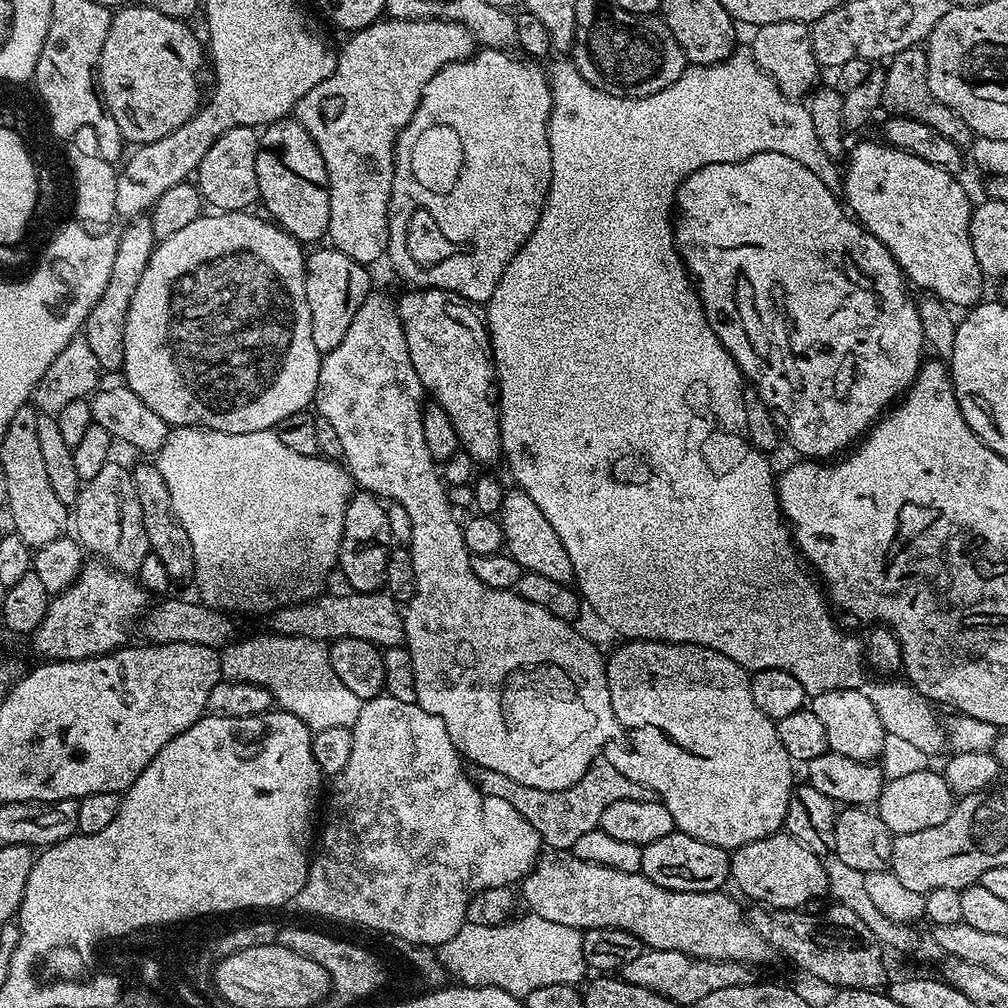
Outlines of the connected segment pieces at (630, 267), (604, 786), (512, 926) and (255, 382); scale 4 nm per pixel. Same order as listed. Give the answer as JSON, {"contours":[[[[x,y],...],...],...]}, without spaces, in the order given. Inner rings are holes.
{"contours":[[[[733,51],[732,57],[729,60],[723,60],[721,64],[689,67],[678,78],[678,82],[674,82],[670,87],[663,88],[661,92],[653,96],[641,96],[639,98],[606,94],[602,90],[590,86],[579,76],[575,67],[572,66],[567,66],[568,68],[562,69],[556,77],[551,77],[552,113],[548,115],[548,145],[550,146],[550,158],[552,159],[552,177],[548,183],[548,196],[544,200],[544,209],[540,212],[536,229],[530,234],[527,242],[520,247],[518,254],[514,254],[514,258],[506,266],[506,270],[494,290],[494,294],[488,299],[486,305],[488,336],[492,339],[492,358],[496,361],[500,429],[502,430],[502,446],[504,447],[502,456],[505,461],[508,459],[508,468],[512,471],[513,478],[520,483],[517,484],[519,491],[530,494],[530,498],[534,498],[534,503],[538,505],[542,510],[542,514],[546,514],[546,519],[550,521],[550,526],[554,526],[554,531],[558,533],[558,538],[562,538],[562,546],[566,546],[566,554],[570,554],[570,566],[574,566],[574,574],[576,575],[574,584],[578,589],[579,595],[582,597],[583,603],[587,607],[589,604],[596,611],[596,616],[602,623],[609,624],[616,632],[621,632],[624,638],[706,646],[710,650],[718,650],[718,654],[726,654],[726,658],[738,662],[746,670],[781,668],[790,674],[794,674],[794,678],[798,678],[798,682],[802,682],[804,691],[808,694],[825,692],[826,690],[834,690],[835,688],[860,688],[864,680],[864,648],[860,645],[858,637],[843,636],[836,629],[836,624],[832,621],[831,614],[833,615],[833,613],[830,611],[829,601],[826,599],[821,585],[811,575],[808,577],[804,573],[805,565],[802,563],[802,557],[790,535],[789,525],[782,519],[780,502],[776,499],[774,472],[772,476],[772,464],[768,461],[771,459],[765,453],[752,447],[748,443],[744,433],[746,428],[744,423],[745,389],[743,387],[740,388],[740,384],[742,385],[742,373],[734,361],[732,361],[732,355],[718,342],[716,335],[708,324],[708,319],[704,317],[704,307],[700,305],[700,297],[696,295],[695,287],[684,267],[683,260],[680,258],[674,235],[673,208],[676,190],[680,187],[681,182],[694,170],[698,170],[702,166],[710,166],[711,164],[745,160],[748,156],[757,156],[763,152],[777,152],[786,158],[794,158],[794,162],[810,166],[816,166],[816,163],[822,160],[820,139],[818,138],[818,134],[814,134],[814,122],[812,121],[811,111],[805,105],[804,108],[800,105],[803,103],[782,95],[776,88],[774,81],[769,80],[756,67],[756,63],[752,60],[751,51],[740,51]]],[[[597,758],[574,782],[574,786],[566,786],[562,790],[538,790],[530,786],[522,786],[505,776],[496,776],[496,788],[494,795],[510,802],[530,826],[540,836],[541,845],[552,848],[564,848],[571,850],[574,842],[582,838],[582,834],[590,834],[590,830],[599,828],[600,819],[606,806],[614,806],[614,802],[650,802],[654,799],[654,794],[646,786],[634,782],[631,778],[626,778],[626,774],[621,774],[610,761],[603,758]]],[[[531,914],[518,920],[493,928],[466,922],[454,938],[439,945],[438,955],[445,973],[470,988],[497,988],[521,998],[530,990],[538,990],[538,986],[579,985],[586,973],[580,949],[581,929],[558,926],[558,922],[546,922],[546,918]]],[[[247,211],[225,212],[223,214],[212,214],[216,216],[208,216],[201,214],[196,220],[191,220],[186,226],[182,226],[182,230],[178,230],[178,234],[174,234],[170,238],[159,241],[152,249],[152,257],[146,266],[146,274],[142,274],[142,282],[138,282],[138,290],[134,290],[134,298],[130,302],[130,310],[128,311],[128,321],[126,322],[126,342],[124,343],[124,366],[122,369],[123,383],[134,394],[138,394],[138,398],[142,398],[142,402],[146,402],[146,406],[150,406],[150,410],[154,410],[154,414],[158,414],[164,419],[169,426],[179,426],[182,428],[212,428],[215,432],[229,432],[230,434],[246,434],[247,432],[267,432],[275,429],[278,422],[282,422],[282,418],[290,418],[290,414],[298,414],[305,411],[316,399],[316,387],[318,386],[318,370],[322,353],[314,346],[314,334],[310,326],[310,312],[308,308],[298,306],[292,301],[292,296],[288,293],[288,288],[284,285],[284,276],[280,271],[283,270],[284,264],[280,260],[272,260],[272,255],[279,248],[293,247],[294,241],[283,228],[275,223],[269,222],[267,219],[259,220],[256,216],[248,216]]]]}

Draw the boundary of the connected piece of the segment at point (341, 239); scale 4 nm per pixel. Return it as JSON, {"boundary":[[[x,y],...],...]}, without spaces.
{"boundary":[[[381,18],[368,28],[361,28],[359,32],[351,33],[348,40],[341,46],[336,56],[336,69],[318,86],[314,86],[306,95],[297,101],[294,107],[294,119],[304,127],[304,131],[312,139],[316,149],[321,154],[321,160],[328,175],[328,189],[330,190],[330,226],[328,227],[327,239],[331,247],[354,258],[354,262],[365,266],[372,266],[375,260],[383,261],[388,251],[388,203],[392,200],[392,179],[396,176],[396,138],[401,130],[410,122],[410,118],[416,113],[420,99],[424,93],[424,87],[432,81],[446,65],[457,64],[460,60],[466,60],[473,55],[474,35],[466,25],[459,20],[446,20],[443,18],[421,18],[419,20],[398,20],[395,18]]]}

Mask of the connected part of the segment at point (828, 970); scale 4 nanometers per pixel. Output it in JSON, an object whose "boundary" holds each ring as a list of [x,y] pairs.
{"boundary":[[[839,905],[838,920],[841,926],[854,934],[854,942],[846,943],[839,956],[838,953],[826,950],[812,940],[812,928],[807,921],[806,912],[799,909],[769,908],[767,906],[753,907],[750,919],[753,926],[762,934],[769,945],[788,956],[800,969],[812,975],[813,979],[822,980],[837,988],[866,988],[876,990],[883,987],[888,980],[886,968],[880,960],[883,945],[876,935],[866,926],[862,918],[854,910]]]}

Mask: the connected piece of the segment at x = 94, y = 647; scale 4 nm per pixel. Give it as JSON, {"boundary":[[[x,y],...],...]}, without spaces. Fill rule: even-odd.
{"boundary":[[[85,563],[80,570],[80,577],[65,592],[51,597],[46,618],[30,636],[33,646],[44,655],[41,657],[52,660],[85,660],[91,656],[104,656],[129,643],[128,623],[138,612],[143,613],[149,607],[149,593],[139,579],[133,578],[129,573],[117,572],[110,564],[95,563]]]}

